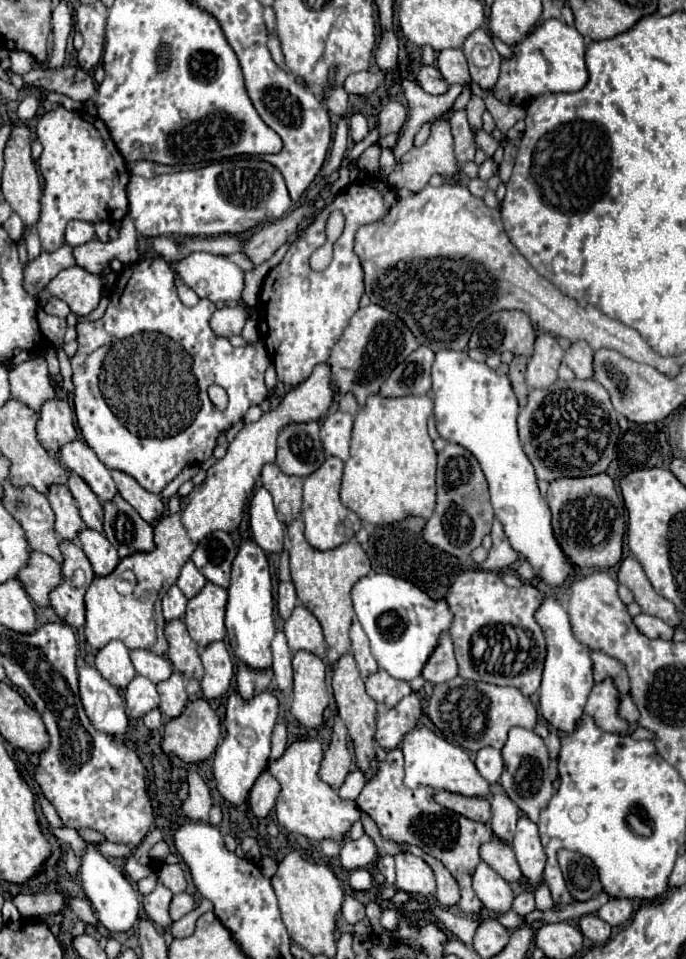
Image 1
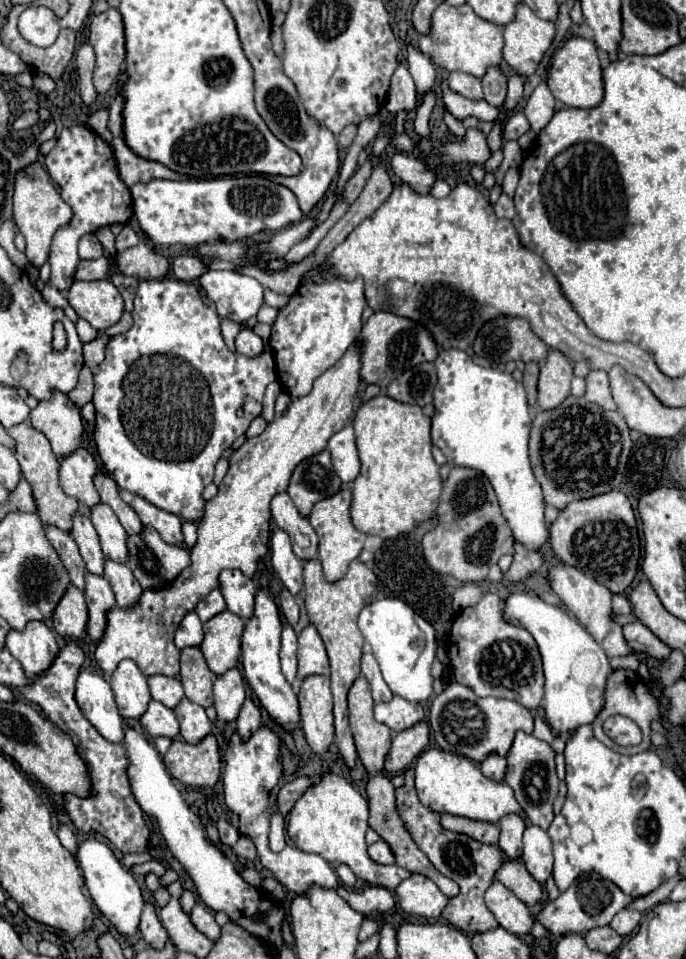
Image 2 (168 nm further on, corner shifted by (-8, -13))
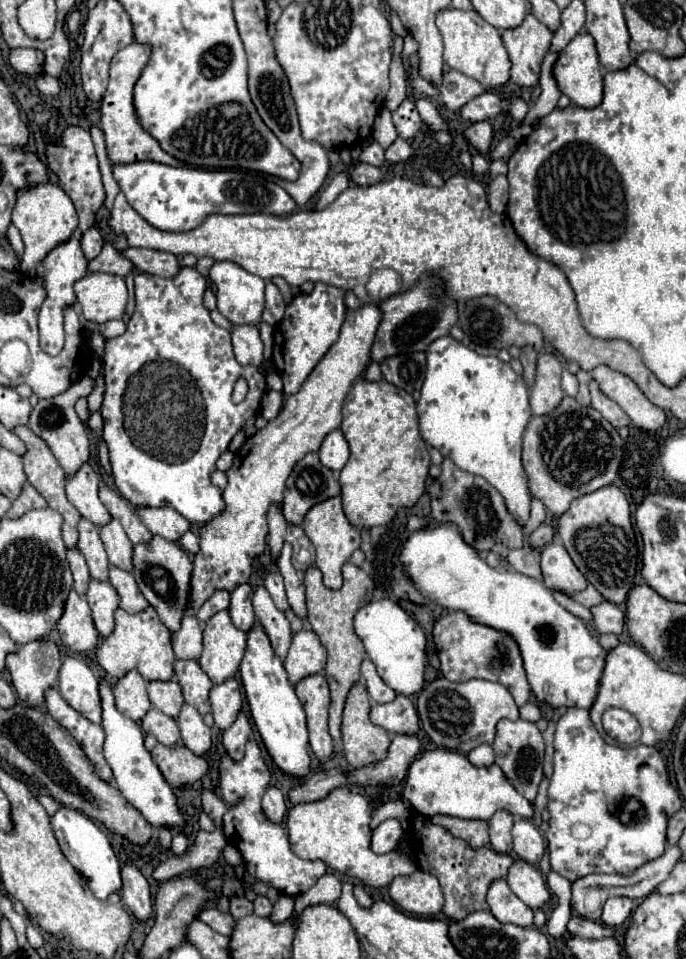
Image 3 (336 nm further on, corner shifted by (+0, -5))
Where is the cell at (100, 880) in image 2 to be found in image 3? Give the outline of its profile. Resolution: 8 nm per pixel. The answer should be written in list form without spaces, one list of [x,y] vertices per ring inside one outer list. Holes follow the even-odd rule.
[[[60,808],[54,816],[52,816],[52,828],[56,834],[56,840],[64,852],[64,856],[70,860],[70,864],[86,878],[88,888],[92,890],[92,894],[100,900],[108,900],[112,894],[122,890],[122,876],[120,876],[120,864],[118,858],[108,842],[108,838],[104,836],[104,832],[82,812],[72,810],[72,808]]]

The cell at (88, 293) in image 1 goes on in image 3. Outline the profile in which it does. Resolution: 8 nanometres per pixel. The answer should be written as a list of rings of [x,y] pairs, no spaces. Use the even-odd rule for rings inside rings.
[[[88,272],[74,284],[82,314],[90,322],[108,322],[124,316],[128,292],[122,276]]]

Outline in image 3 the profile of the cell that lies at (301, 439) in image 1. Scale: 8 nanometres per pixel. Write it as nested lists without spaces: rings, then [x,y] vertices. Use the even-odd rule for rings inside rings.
[[[316,452],[306,454],[292,470],[284,490],[284,518],[290,524],[300,524],[304,514],[318,504],[340,494],[340,484],[334,472],[322,466]]]

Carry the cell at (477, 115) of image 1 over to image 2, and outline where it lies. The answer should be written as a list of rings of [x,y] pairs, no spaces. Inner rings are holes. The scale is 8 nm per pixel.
[[[450,72],[448,86],[450,86],[452,92],[458,92],[458,94],[470,98],[470,100],[480,100],[482,98],[480,80],[474,78],[472,74],[466,74],[466,72]]]

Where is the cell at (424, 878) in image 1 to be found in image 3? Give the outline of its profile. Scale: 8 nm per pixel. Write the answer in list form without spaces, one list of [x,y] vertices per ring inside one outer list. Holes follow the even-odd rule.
[[[416,870],[410,876],[398,876],[390,884],[390,898],[406,912],[434,916],[442,910],[444,896],[436,876]]]

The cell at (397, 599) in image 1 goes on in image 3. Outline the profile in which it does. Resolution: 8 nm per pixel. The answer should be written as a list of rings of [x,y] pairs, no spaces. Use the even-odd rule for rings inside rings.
[[[382,598],[362,606],[354,616],[354,628],[366,654],[376,664],[380,678],[398,694],[414,696],[425,686],[426,636],[424,630],[394,600]]]

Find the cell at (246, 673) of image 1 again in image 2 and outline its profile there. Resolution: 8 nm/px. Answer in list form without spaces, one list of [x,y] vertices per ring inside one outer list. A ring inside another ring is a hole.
[[[246,698],[240,716],[236,720],[236,732],[246,742],[258,728],[260,728],[260,708],[254,704],[252,698]]]

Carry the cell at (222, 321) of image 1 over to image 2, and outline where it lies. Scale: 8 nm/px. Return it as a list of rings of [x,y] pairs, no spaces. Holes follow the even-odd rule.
[[[244,328],[236,338],[236,350],[238,350],[238,354],[252,358],[252,356],[258,356],[264,350],[264,342],[258,334]]]

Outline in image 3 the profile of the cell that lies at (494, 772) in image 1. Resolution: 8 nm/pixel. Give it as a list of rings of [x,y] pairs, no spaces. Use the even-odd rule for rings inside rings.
[[[480,744],[476,746],[470,754],[468,754],[468,760],[474,764],[474,766],[492,766],[494,764],[494,748],[488,746],[488,744]]]

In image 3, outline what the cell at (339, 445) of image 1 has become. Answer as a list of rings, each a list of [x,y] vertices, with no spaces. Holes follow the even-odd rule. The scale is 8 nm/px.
[[[334,430],[330,432],[320,450],[318,450],[318,456],[320,456],[320,462],[326,466],[326,468],[332,468],[332,470],[342,470],[350,458],[350,450],[348,450],[348,442],[342,434],[342,430]]]

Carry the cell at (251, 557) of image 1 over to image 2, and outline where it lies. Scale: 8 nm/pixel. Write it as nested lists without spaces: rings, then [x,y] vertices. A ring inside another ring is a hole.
[[[258,590],[256,594],[256,610],[254,616],[246,622],[246,630],[242,636],[242,668],[244,676],[258,696],[262,708],[268,712],[268,716],[286,732],[292,732],[300,728],[300,710],[298,710],[298,698],[284,678],[280,670],[280,612],[278,606],[274,604],[272,596],[268,590]]]

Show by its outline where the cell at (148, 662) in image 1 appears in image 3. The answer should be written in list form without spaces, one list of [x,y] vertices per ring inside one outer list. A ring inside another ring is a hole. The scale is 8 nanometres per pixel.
[[[174,678],[166,680],[166,682],[160,682],[160,680],[148,682],[148,696],[150,696],[150,702],[154,708],[162,710],[164,714],[168,714],[172,718],[178,716],[180,706],[184,704],[180,684]]]

